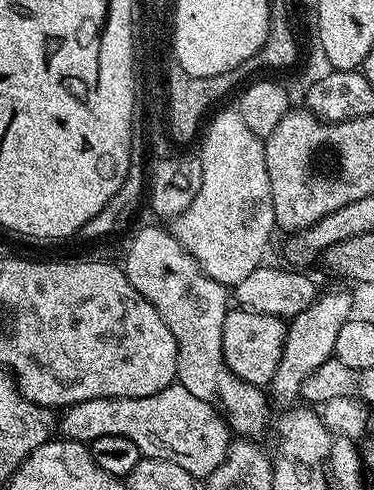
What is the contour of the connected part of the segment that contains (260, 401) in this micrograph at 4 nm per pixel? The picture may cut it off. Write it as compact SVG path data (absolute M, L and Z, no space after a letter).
M158 226L144 227L131 240L124 269L132 288L154 305L156 312L160 312L160 320L168 324L168 332L176 336L177 385L188 388L196 400L204 400L217 408L235 435L257 439L257 434L266 430L270 406L266 403L267 395L259 387L240 380L226 366L222 329L228 309L227 287L200 270L192 255L174 239L173 233Z

